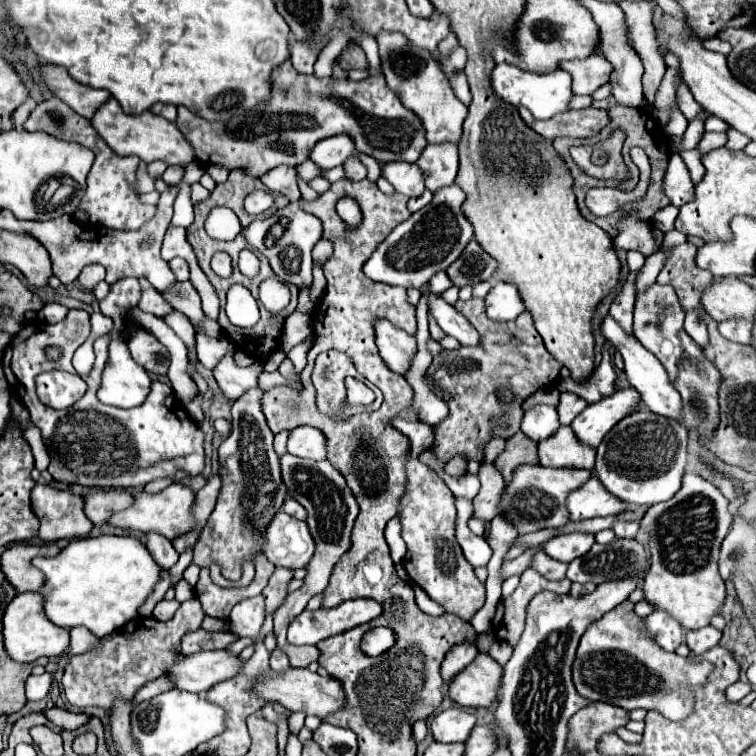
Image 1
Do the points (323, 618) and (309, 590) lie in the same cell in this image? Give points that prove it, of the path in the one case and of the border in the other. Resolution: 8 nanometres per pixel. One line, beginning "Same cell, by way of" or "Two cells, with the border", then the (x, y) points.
Two cells, with the border (307, 608), (289, 622), (287, 640), (292, 645), (316, 646)

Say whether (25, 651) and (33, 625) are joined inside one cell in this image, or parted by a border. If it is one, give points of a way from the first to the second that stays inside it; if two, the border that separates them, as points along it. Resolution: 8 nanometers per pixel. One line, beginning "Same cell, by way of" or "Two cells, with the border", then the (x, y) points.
Same cell, by way of (28, 638)

